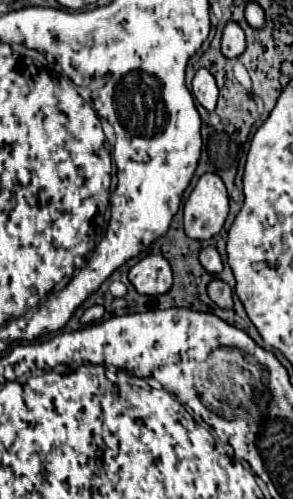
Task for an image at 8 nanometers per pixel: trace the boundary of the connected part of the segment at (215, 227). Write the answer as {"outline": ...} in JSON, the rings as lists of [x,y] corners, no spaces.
{"outline":[[[205,173],[185,201],[184,231],[191,239],[207,241],[221,231],[227,213],[229,197],[223,179],[215,173]]]}

